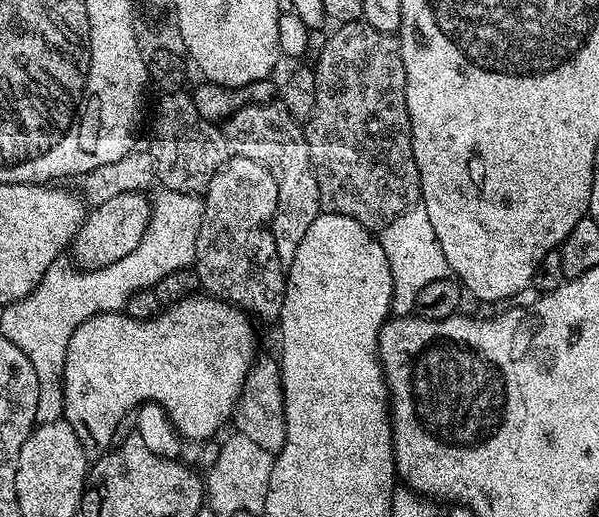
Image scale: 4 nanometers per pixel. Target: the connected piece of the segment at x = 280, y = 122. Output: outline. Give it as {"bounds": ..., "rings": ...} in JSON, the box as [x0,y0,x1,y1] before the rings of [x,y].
{"bounds":[223,101,322,267],"rings":[[[272,101],[263,105],[248,105],[233,113],[224,122],[223,132],[236,156],[263,163],[275,179],[277,211],[270,229],[275,239],[277,257],[282,266],[287,267],[294,261],[295,251],[311,223],[322,212],[318,181],[310,163],[304,128],[282,102]]]}

